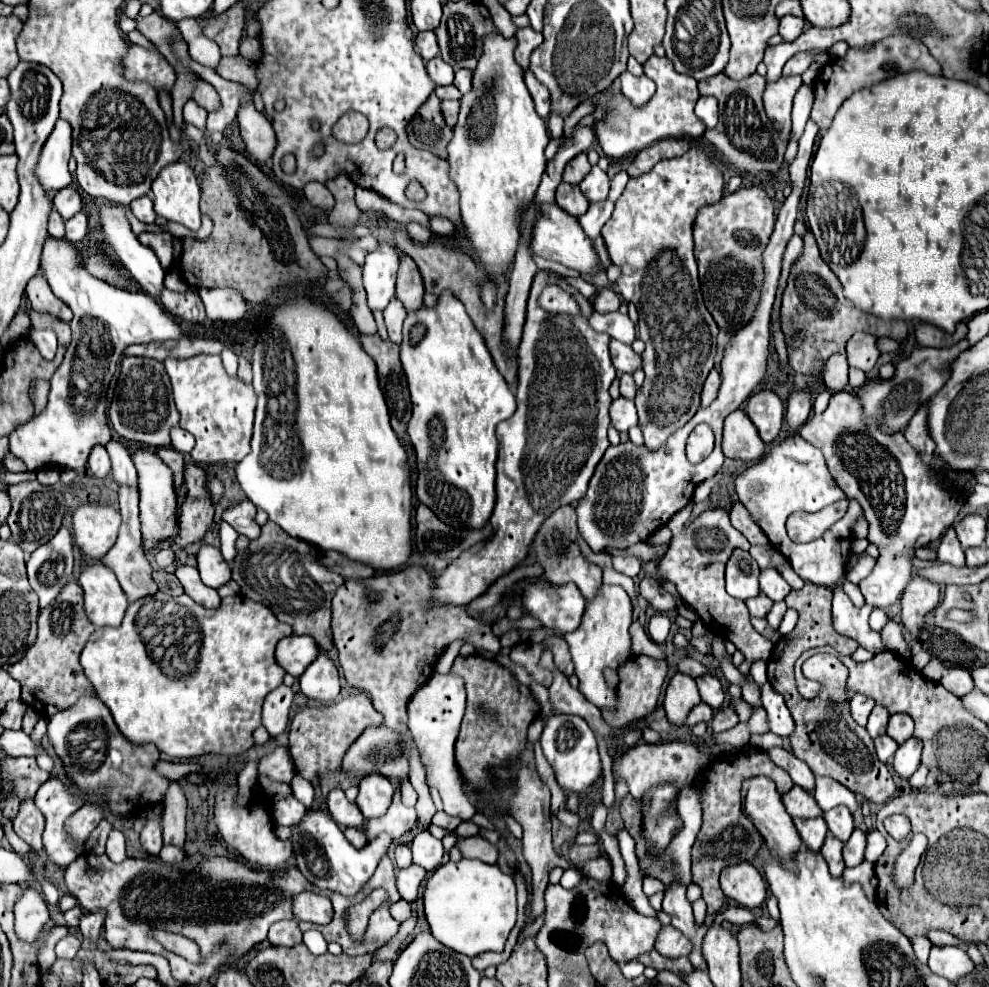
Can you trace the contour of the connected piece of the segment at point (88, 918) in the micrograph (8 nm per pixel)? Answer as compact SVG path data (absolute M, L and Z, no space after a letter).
M104 909L84 913L84 917L82 917L82 921L80 921L80 931L82 931L84 939L96 941L96 939L100 937L100 933L98 933L98 923L104 923L104 917L106 917L106 911L104 911Z

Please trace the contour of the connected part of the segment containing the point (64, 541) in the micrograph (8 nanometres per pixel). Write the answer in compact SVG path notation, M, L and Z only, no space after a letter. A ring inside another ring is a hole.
M60 527L60 531L46 545L38 547L26 563L30 585L40 597L40 609L46 609L60 595L72 577L72 565L72 537L66 527ZM56 569L62 569L62 573L58 575Z

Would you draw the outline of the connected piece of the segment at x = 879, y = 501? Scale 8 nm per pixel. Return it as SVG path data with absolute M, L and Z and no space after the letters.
M838 391L822 415L814 415L800 435L824 453L826 465L838 487L856 499L870 523L868 541L878 545L880 557L860 591L868 605L890 607L900 599L912 577L912 559L916 549L938 539L960 515L964 499L950 491L932 475L932 467L906 441L904 431L886 433L878 425L868 425L862 415L862 403L856 393Z

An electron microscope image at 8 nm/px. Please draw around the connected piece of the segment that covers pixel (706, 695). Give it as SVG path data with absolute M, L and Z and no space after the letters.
M712 673L702 675L702 679L696 679L696 685L698 685L700 697L702 697L704 703L708 703L714 709L722 707L722 703L724 703L724 689L722 689L722 683L720 683L720 679L716 675L712 675Z

